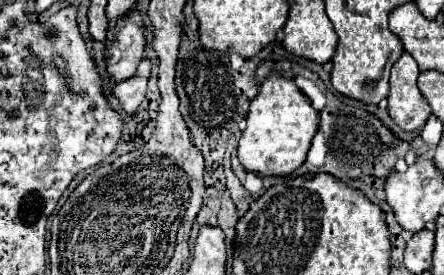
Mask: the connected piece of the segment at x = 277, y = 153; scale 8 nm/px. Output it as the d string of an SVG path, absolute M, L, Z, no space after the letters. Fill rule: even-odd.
M272 70L250 102L246 130L238 142L238 158L246 170L258 172L260 176L288 176L306 160L316 130L318 112L312 108L312 102L296 86L294 78L286 78L282 72Z

